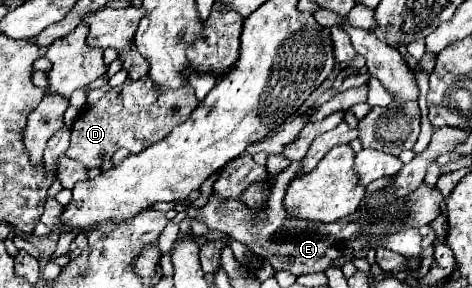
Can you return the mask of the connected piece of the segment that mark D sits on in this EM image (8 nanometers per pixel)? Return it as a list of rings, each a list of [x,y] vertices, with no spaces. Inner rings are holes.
[[[128,78],[122,86],[110,88],[100,100],[76,116],[72,122],[66,156],[82,162],[86,168],[98,168],[104,160],[110,160],[118,148],[126,148],[132,154],[142,152],[152,146],[152,142],[160,142],[164,136],[168,136],[174,126],[188,120],[196,106],[198,100],[190,86],[184,86],[184,90],[164,90],[164,94],[156,94],[156,84],[152,78]]]

